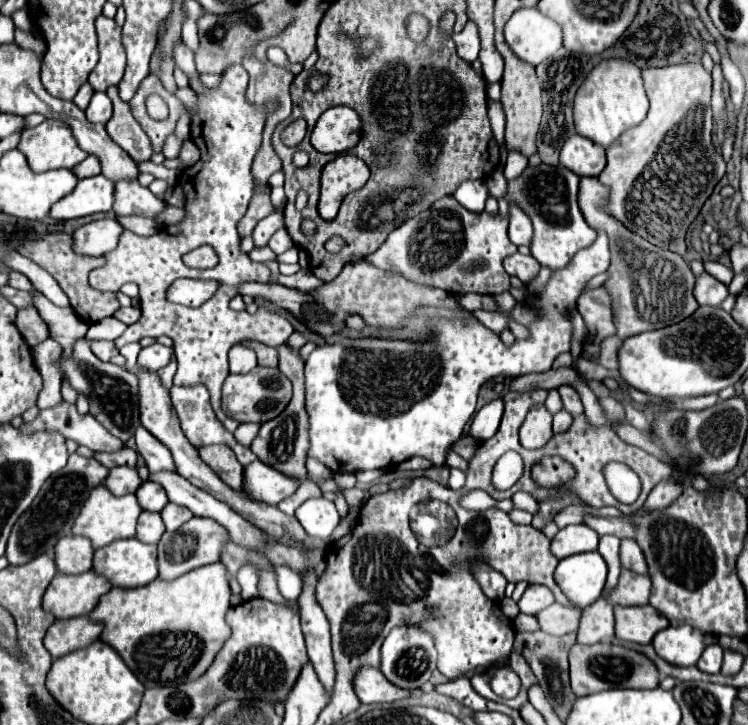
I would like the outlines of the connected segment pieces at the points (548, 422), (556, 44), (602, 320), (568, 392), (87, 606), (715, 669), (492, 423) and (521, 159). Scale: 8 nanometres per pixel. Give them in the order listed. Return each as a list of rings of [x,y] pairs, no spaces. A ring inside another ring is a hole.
[[[533,406],[519,429],[520,444],[526,450],[538,450],[552,438],[552,416],[544,406]]]
[[[520,8],[504,28],[512,52],[538,66],[542,60],[562,48],[562,28],[538,8]]]
[[[604,286],[586,290],[578,300],[578,312],[586,324],[586,340],[582,342],[582,358],[598,362],[600,342],[614,336],[616,328],[612,322],[612,298]]]
[[[562,384],[558,388],[558,392],[562,396],[562,402],[564,402],[564,410],[566,412],[570,412],[572,416],[580,416],[584,412],[582,402],[580,402],[580,396],[578,396],[578,392],[570,384]]]
[[[94,570],[84,574],[56,574],[44,594],[44,608],[56,618],[84,616],[94,610],[100,596],[112,588],[110,580]]]
[[[712,644],[704,650],[702,658],[698,660],[696,664],[702,672],[708,672],[708,674],[718,674],[720,668],[722,668],[722,648],[720,644]]]
[[[496,398],[490,404],[486,404],[480,412],[476,412],[468,436],[472,436],[474,440],[488,440],[500,426],[502,408],[502,398]]]
[[[510,150],[508,152],[508,162],[504,166],[506,180],[510,180],[510,176],[518,176],[526,166],[528,166],[528,158],[518,150]]]

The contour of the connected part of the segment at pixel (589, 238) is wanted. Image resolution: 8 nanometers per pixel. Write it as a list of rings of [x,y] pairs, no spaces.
[[[528,168],[522,176],[512,178],[508,182],[506,190],[506,200],[508,204],[518,206],[522,212],[528,214],[534,226],[534,236],[530,242],[530,252],[532,256],[548,266],[550,270],[564,268],[568,260],[580,250],[586,248],[596,240],[596,230],[590,228],[578,208],[578,184],[580,178],[564,168]]]

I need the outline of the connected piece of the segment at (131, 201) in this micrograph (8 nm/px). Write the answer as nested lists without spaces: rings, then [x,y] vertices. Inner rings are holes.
[[[116,182],[116,216],[144,216],[156,220],[164,208],[166,204],[148,188],[132,182]]]

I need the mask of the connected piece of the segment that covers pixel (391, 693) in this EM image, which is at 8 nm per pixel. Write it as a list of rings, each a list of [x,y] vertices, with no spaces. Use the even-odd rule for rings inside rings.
[[[362,666],[354,674],[354,692],[360,698],[362,704],[376,704],[376,702],[396,702],[408,698],[410,692],[400,692],[394,684],[388,684],[384,680],[384,674],[378,668],[372,666]]]

